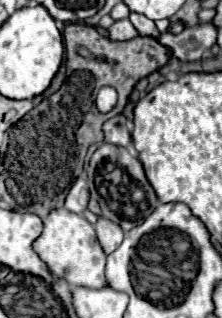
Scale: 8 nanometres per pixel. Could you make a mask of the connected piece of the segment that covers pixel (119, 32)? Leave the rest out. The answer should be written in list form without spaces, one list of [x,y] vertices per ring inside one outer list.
[[[128,18],[116,20],[116,22],[108,28],[108,38],[110,38],[110,40],[132,40],[132,38],[136,38],[136,36],[138,36],[138,32],[136,32],[136,28],[130,24]]]

